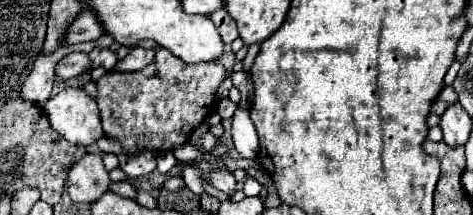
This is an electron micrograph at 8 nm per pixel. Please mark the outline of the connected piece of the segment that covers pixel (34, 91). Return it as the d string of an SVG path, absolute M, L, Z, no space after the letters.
M100 36L98 40L91 42L82 42L82 44L68 44L60 46L58 50L52 53L52 56L40 56L30 72L30 76L26 78L26 82L22 84L22 92L20 96L24 100L30 100L34 104L44 104L50 98L53 83L55 80L55 67L57 63L67 54L71 52L90 52L95 47L106 47L114 44L114 38L110 36Z

